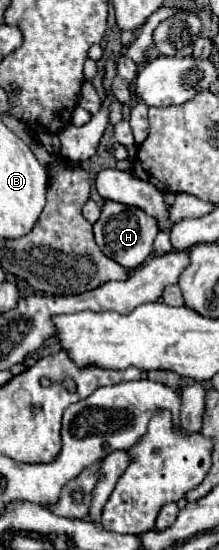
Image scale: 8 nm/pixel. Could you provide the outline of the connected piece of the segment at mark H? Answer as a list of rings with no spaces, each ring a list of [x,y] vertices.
[[[109,200],[101,210],[101,218],[93,224],[93,232],[95,232],[97,246],[107,258],[115,260],[127,270],[135,270],[147,260],[147,256],[151,256],[153,240],[159,234],[159,228],[157,222],[151,216],[147,216],[143,210]]]

